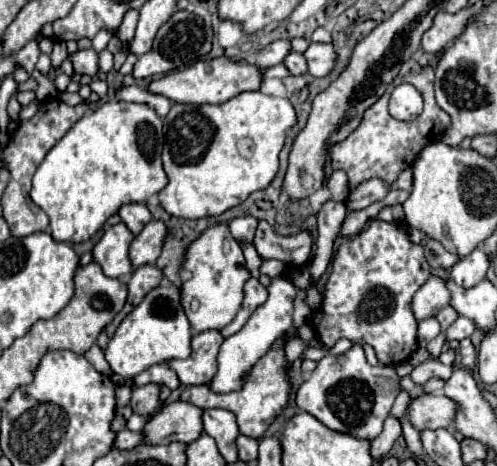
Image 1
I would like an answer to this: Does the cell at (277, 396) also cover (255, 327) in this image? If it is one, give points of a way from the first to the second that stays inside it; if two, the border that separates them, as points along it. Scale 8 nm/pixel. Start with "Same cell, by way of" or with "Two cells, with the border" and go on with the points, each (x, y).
Two cells, with the border (219, 393), (241, 390), (244, 387), (247, 375), (257, 364), (257, 361), (264, 357), (269, 352), (269, 349), (283, 337)

